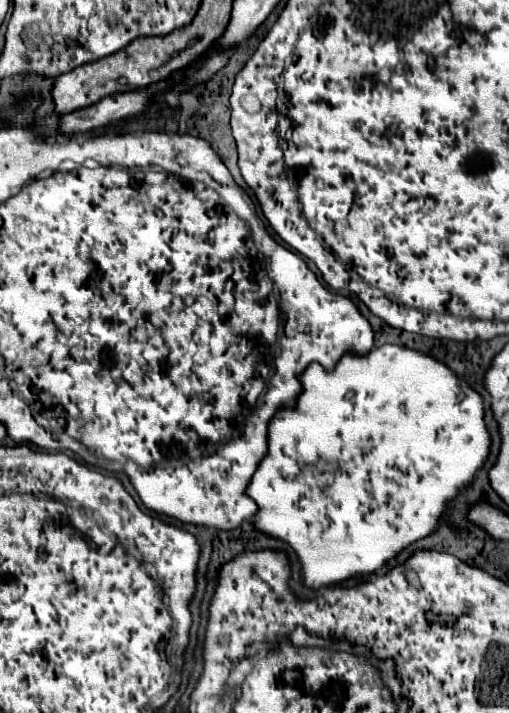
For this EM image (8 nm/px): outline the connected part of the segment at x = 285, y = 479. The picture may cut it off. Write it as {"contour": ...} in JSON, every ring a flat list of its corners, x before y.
{"contour":[[387,343,369,351,369,355,345,353,337,363,337,367,333,367,333,371,325,371,319,363,311,363,299,375,299,379,303,391,299,393,295,405,279,409,269,421,269,431,267,431,269,451,261,459,245,493,259,505,259,511,257,515,253,515,251,525,265,535,285,541,297,553,297,559,301,563,299,587,307,591,317,591,321,587,329,587,363,575,373,575,375,571,383,569,391,559,395,559,407,545,413,545,417,539,429,537,429,533,433,533,441,525,443,515,449,509,449,503,475,481,475,473,487,463,493,439,485,423,483,397,467,381,463,381,451,367,447,367,443,361,423,351]]}

